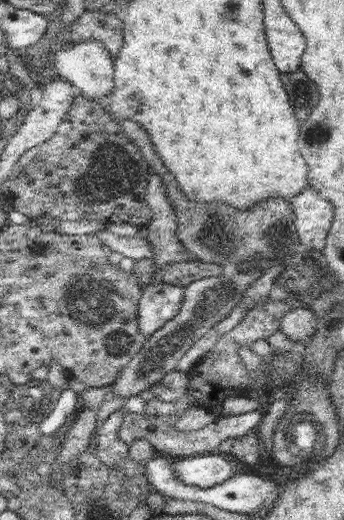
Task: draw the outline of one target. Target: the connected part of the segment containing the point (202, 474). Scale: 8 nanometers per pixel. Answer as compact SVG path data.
M223 453L197 454L176 459L172 463L174 475L187 485L213 487L233 476L230 457Z

